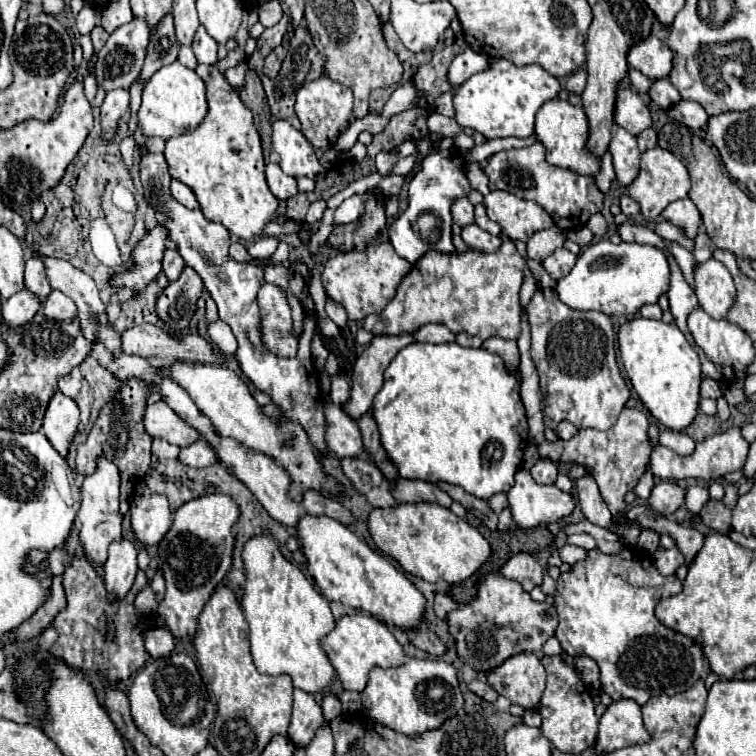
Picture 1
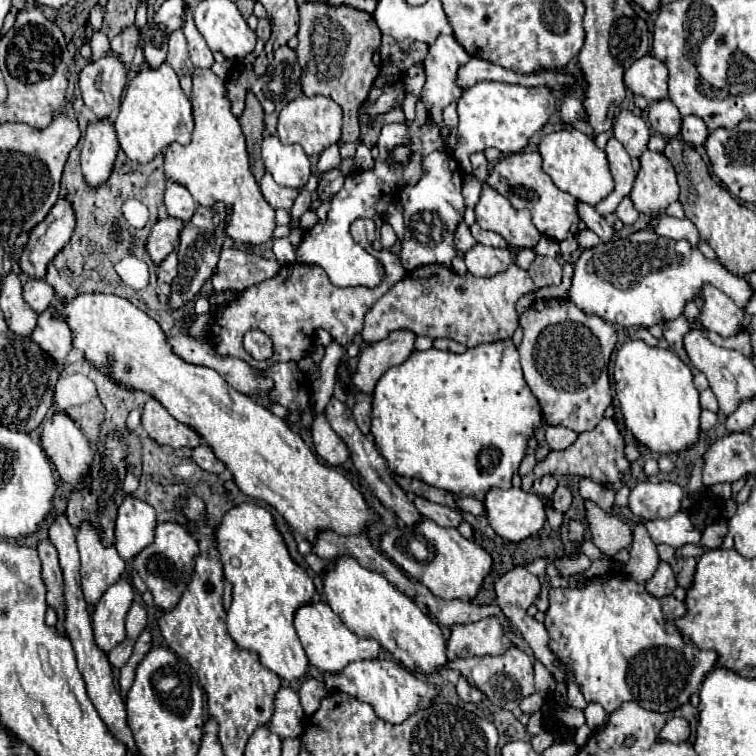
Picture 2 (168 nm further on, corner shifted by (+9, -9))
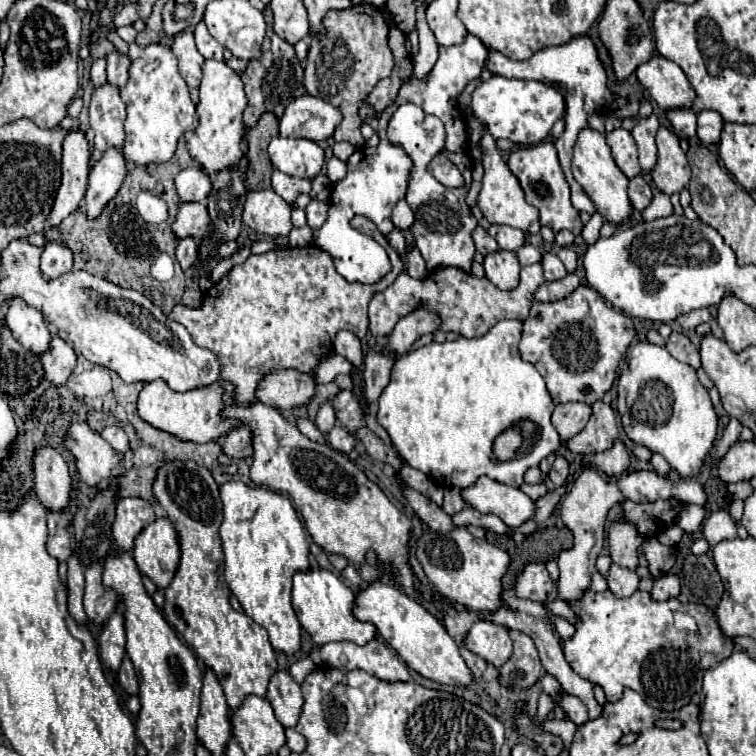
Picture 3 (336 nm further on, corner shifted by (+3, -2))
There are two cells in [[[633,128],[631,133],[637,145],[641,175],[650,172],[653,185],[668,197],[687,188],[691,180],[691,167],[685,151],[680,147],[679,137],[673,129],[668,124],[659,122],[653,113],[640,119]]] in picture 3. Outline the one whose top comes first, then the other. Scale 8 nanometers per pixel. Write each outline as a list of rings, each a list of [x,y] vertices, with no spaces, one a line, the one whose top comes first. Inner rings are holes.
[[[652,113],[640,119],[631,131],[637,145],[641,175],[651,173],[656,166],[658,153],[655,139],[660,125],[662,122]]]
[[[662,123],[656,136],[657,163],[651,172],[653,185],[670,197],[687,188],[691,180],[688,157],[680,147],[678,135],[670,126]]]

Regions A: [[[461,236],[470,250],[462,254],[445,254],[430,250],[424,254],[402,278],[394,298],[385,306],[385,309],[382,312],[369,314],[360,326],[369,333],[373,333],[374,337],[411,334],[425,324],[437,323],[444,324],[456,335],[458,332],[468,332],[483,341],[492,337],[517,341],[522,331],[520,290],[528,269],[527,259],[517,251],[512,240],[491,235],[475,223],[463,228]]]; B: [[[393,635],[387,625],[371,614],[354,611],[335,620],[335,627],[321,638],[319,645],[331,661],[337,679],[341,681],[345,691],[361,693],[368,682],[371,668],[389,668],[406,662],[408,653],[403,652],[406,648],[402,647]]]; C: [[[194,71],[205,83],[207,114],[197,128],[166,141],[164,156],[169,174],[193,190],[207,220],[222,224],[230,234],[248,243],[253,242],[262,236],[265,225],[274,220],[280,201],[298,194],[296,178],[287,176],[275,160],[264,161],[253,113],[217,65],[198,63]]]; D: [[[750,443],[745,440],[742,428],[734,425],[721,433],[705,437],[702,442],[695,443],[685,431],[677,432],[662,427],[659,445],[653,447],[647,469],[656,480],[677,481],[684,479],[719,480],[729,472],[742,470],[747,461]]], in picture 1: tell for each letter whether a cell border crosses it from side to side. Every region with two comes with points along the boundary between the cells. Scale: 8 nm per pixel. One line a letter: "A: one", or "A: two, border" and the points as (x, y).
A: two, border (504, 238), (499, 247), (490, 253), (470, 249)
B: one
C: two, border (267, 162), (263, 167), (265, 181), (268, 189), (279, 201)
D: two, border (696, 443), (694, 450), (685, 456), (673, 452), (661, 443), (659, 444)

